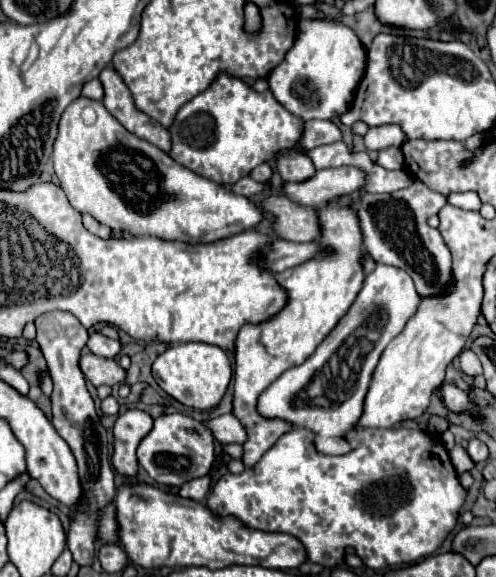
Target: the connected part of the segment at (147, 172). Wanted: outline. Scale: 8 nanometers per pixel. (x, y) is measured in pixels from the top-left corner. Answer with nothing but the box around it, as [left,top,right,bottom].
[52,96,262,242]

